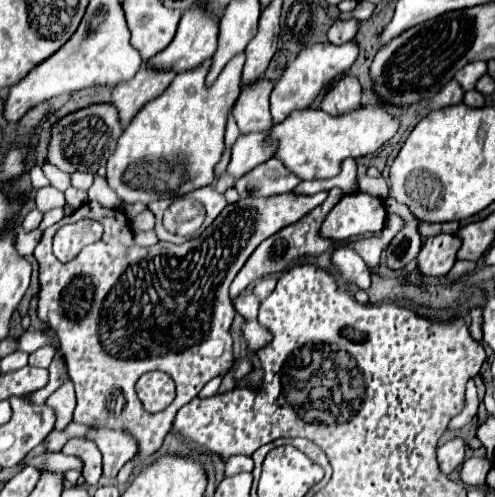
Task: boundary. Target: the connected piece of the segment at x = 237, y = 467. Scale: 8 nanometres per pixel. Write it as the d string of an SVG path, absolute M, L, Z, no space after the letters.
M232 456L226 460L226 476L238 474L238 472L252 472L254 462L250 456Z

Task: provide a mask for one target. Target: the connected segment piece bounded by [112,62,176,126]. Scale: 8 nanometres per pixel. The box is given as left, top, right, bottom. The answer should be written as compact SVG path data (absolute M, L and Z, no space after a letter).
M144 62L134 78L120 84L112 92L114 106L118 108L120 120L124 126L136 116L136 112L156 96L160 96L176 74L168 74L168 70L160 70L160 74L152 74L152 70L144 70Z

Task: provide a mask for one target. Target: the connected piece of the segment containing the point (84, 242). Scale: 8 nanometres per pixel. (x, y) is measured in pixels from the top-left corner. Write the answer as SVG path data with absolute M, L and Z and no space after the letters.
M80 220L76 224L62 226L53 238L52 251L60 262L70 262L76 254L102 238L102 226L94 220Z

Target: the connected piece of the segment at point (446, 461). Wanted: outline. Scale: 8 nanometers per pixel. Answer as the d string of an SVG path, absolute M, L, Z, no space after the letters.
M454 438L438 448L438 464L444 474L454 472L466 458L466 442L462 438Z

